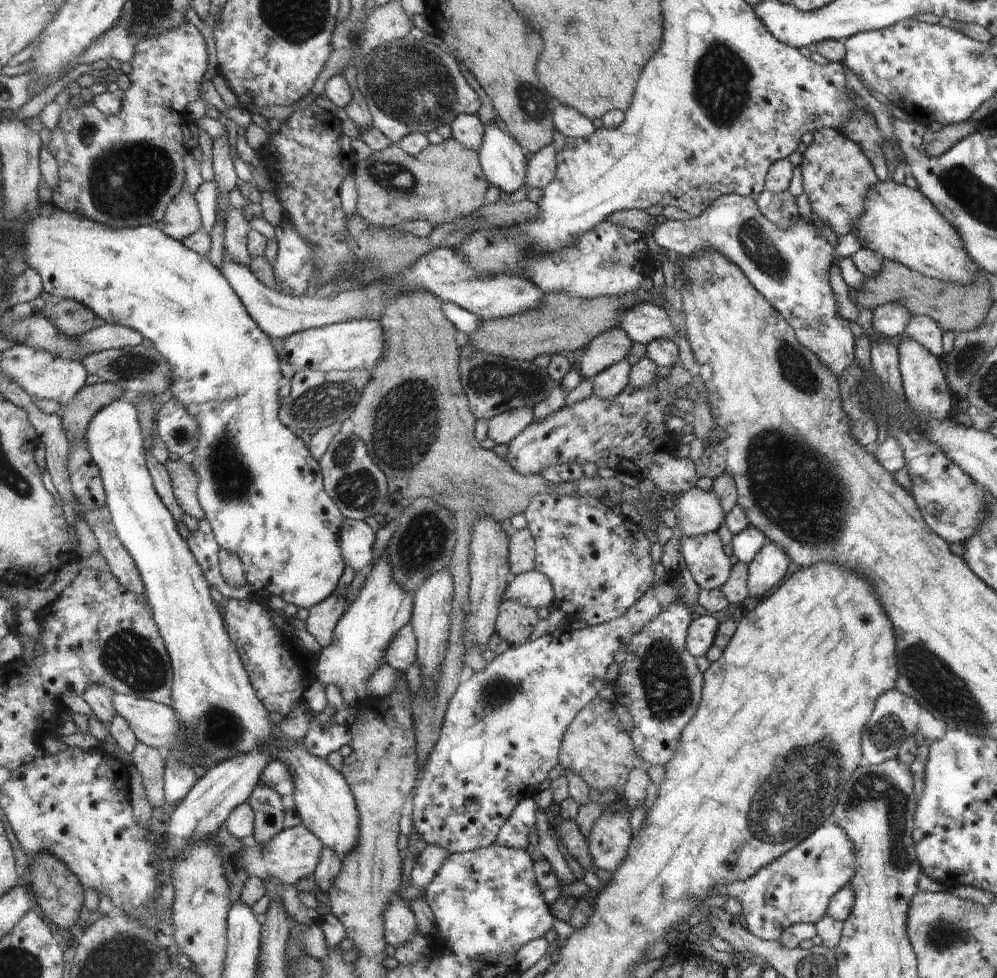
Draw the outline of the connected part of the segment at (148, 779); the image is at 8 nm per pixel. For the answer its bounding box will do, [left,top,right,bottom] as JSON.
[133,741,168,808]

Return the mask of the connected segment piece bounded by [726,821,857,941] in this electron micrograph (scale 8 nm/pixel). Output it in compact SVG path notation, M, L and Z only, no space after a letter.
M829 821L798 843L785 855L778 856L756 875L728 884L726 894L742 904L746 928L765 941L778 941L794 924L813 925L827 914L830 899L852 882L857 874L855 845L849 834Z

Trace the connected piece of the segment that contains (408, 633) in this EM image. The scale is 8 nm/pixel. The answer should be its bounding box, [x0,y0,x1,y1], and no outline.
[386,624,417,672]

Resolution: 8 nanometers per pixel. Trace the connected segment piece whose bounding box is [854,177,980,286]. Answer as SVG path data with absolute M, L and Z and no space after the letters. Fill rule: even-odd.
M892 177L878 180L874 190L869 193L865 214L857 220L854 230L865 248L881 258L906 265L924 276L966 286L973 283L980 271L969 252L966 252L965 241L960 232L950 224L937 205L919 189L898 184Z

